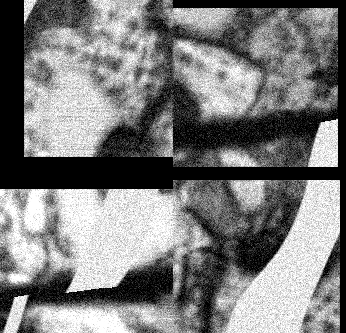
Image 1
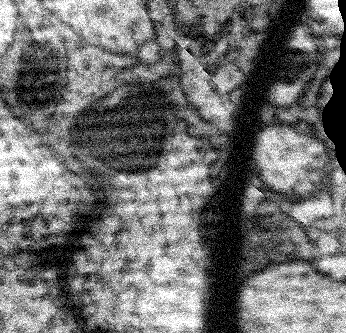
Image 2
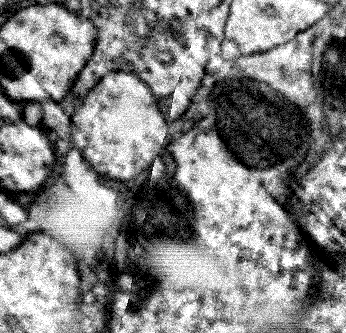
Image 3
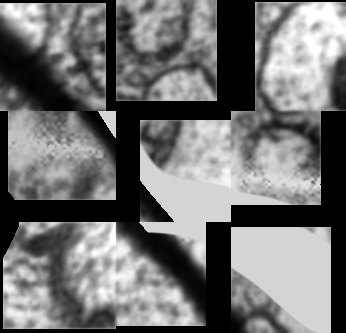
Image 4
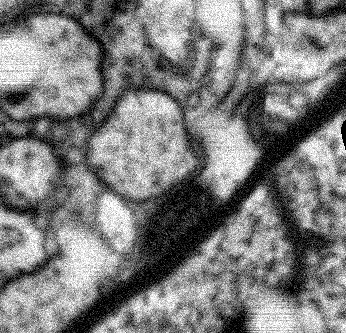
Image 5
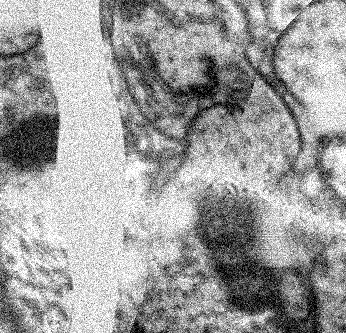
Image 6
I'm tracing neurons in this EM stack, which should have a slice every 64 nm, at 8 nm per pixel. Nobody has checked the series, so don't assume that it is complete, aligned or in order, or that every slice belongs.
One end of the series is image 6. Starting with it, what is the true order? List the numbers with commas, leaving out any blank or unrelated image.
6, 4, 5, 2, 3, 1

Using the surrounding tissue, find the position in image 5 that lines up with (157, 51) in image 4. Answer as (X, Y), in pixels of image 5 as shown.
(171, 67)

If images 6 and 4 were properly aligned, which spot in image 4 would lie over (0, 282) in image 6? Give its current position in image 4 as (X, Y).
(59, 262)

